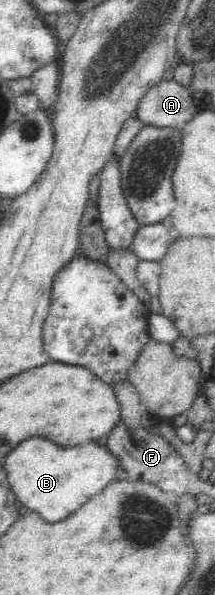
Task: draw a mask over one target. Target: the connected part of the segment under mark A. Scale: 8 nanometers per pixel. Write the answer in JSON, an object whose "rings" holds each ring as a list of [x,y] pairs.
{"rings":[[[162,80],[152,86],[138,105],[136,115],[142,127],[154,126],[156,128],[178,128],[179,130],[198,114],[196,111],[196,99],[190,89],[174,80]]]}

